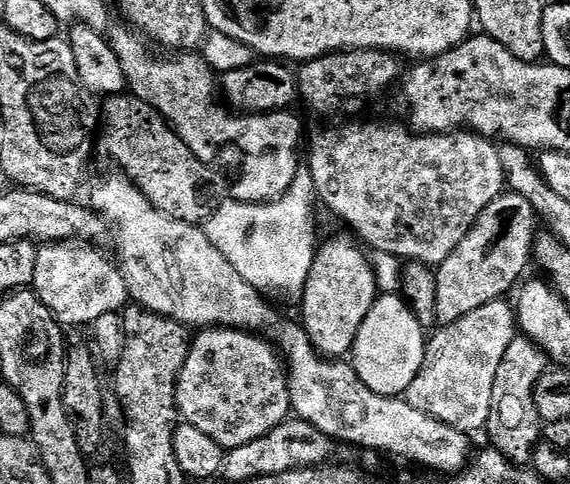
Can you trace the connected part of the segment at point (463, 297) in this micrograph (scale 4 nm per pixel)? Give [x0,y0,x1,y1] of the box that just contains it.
[436,190,540,326]

